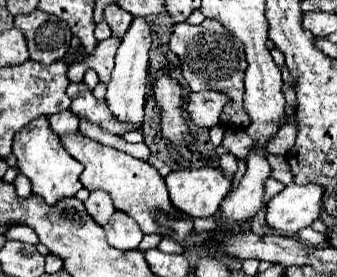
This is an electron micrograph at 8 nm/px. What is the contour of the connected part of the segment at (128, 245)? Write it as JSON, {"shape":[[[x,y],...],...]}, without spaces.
{"shape":[[[119,210],[113,214],[113,218],[109,220],[109,224],[103,228],[107,234],[107,242],[113,248],[119,250],[137,250],[143,232],[139,228],[139,224],[129,218],[127,214],[121,214]]]}

